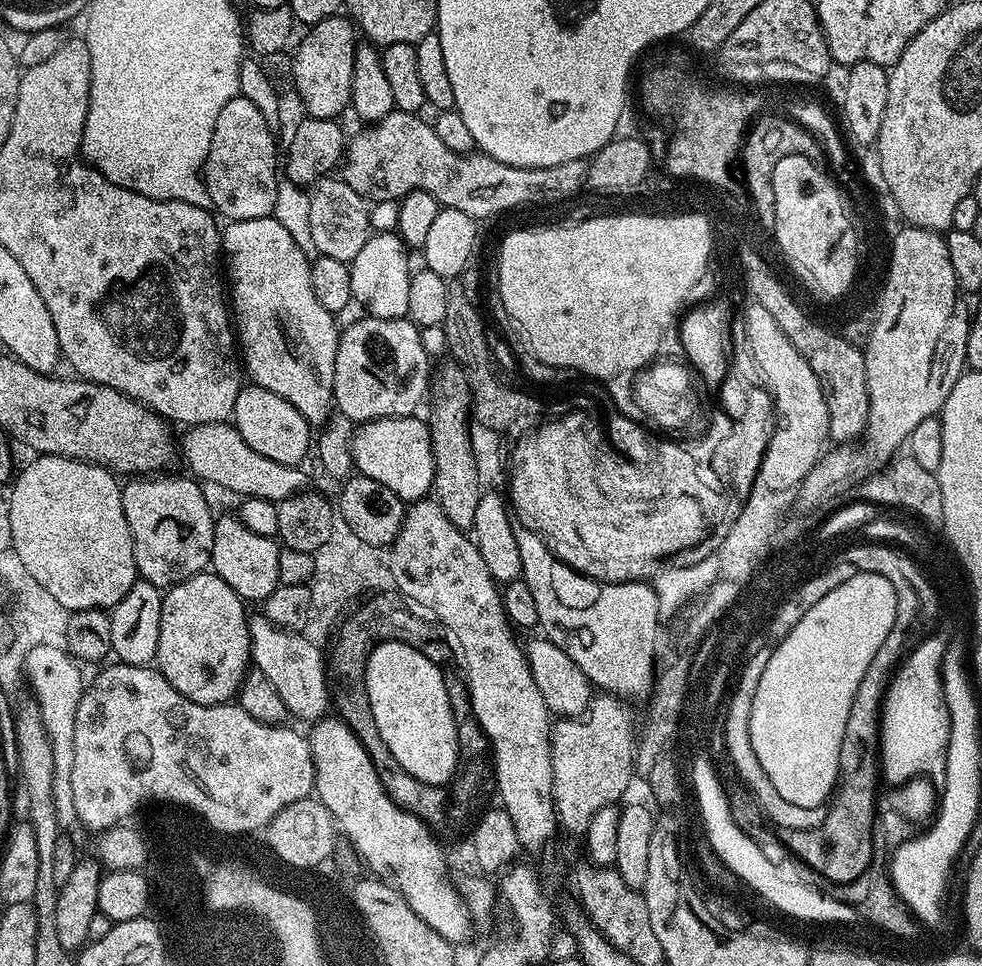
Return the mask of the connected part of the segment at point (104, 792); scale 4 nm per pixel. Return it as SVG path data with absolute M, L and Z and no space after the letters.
M119 662L109 663L107 666L101 667L96 677L91 677L90 683L84 689L84 696L78 702L78 714L76 715L76 721L74 722L74 770L72 771L72 807L71 811L76 812L76 816L85 824L86 827L92 831L92 834L99 834L106 831L108 828L112 828L115 824L125 823L136 812L136 807L139 806L143 800L157 800L157 802L163 802L166 799L171 801L181 800L185 804L191 804L193 807L200 809L200 812L204 813L208 820L211 820L217 828L222 829L241 829L249 828L250 831L258 829L267 829L268 823L275 818L280 811L286 806L290 806L294 802L299 800L307 800L313 795L316 787L316 771L314 770L314 762L312 761L312 755L310 754L310 746L307 739L303 735L299 736L294 729L288 728L289 726L281 726L279 724L263 724L258 722L258 718L250 718L250 714L246 714L246 710L240 708L239 703L229 702L226 704L199 704L198 702L190 702L190 698L186 698L182 694L178 694L178 690L174 690L174 686L170 686L170 682L166 682L166 678L161 672L152 666L134 666L133 664L121 664Z

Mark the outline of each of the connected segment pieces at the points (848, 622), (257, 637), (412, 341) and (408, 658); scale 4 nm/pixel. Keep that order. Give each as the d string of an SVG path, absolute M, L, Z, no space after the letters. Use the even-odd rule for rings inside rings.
M859 572L842 586L830 590L826 598L819 599L774 647L766 670L762 670L762 678L758 678L754 706L750 710L750 746L754 746L754 754L762 762L762 770L770 774L774 790L786 802L818 808L825 803L824 792L833 791L834 778L840 775L840 736L846 730L848 704L856 693L856 682L862 678L872 656L880 652L889 627L895 623L894 586L873 572Z
M262 614L248 621L252 639L251 663L274 685L274 690L286 702L286 710L300 720L315 722L330 708L330 681L326 671L326 656L322 648L308 642L301 633L275 628Z
M367 314L361 315L361 320L356 320L348 329L339 333L340 341L338 342L338 350L334 354L334 390L332 391L332 399L335 407L340 407L340 416L345 421L351 422L367 422L370 420L381 420L382 418L390 418L391 416L411 416L417 411L416 407L424 400L424 391L426 393L430 388L430 376L428 380L428 365L430 359L426 354L426 350L422 348L422 341L419 338L420 329L412 323L411 320L405 318L403 320L383 320L377 316Z
M386 642L378 645L368 656L366 662L366 690L368 691L370 710L373 711L374 722L377 723L378 731L386 746L390 748L391 754L394 754L398 762L402 764L402 770L406 770L412 777L419 780L422 784L434 784L437 786L447 785L448 779L456 772L456 759L461 759L462 753L459 748L458 734L455 732L454 715L451 714L449 699L446 694L445 673L440 670L441 665L437 661L426 658L423 652L414 650L409 644L402 642Z

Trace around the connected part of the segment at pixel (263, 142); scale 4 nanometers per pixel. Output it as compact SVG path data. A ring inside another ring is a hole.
M235 96L222 106L218 122L214 122L214 134L210 138L210 150L206 154L202 179L208 191L208 203L225 221L249 220L273 215L278 208L278 184L276 188L276 134L262 118L258 106L245 96Z

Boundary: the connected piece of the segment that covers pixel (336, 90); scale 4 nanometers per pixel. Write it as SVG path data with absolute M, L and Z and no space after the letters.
M337 14L311 25L302 46L292 57L295 95L300 95L309 117L314 120L336 120L352 102L352 75L358 32L347 15Z

